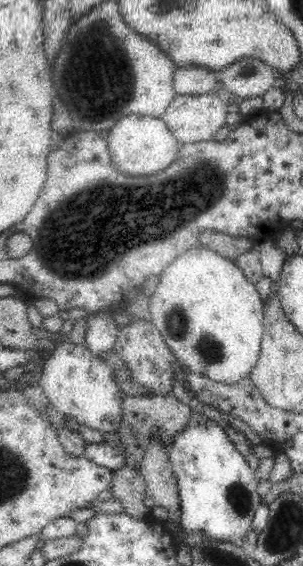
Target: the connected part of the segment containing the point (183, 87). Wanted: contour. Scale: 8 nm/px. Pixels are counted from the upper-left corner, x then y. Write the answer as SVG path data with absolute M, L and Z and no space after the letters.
M179 67L175 69L172 86L176 95L196 96L213 91L218 73L202 67Z

